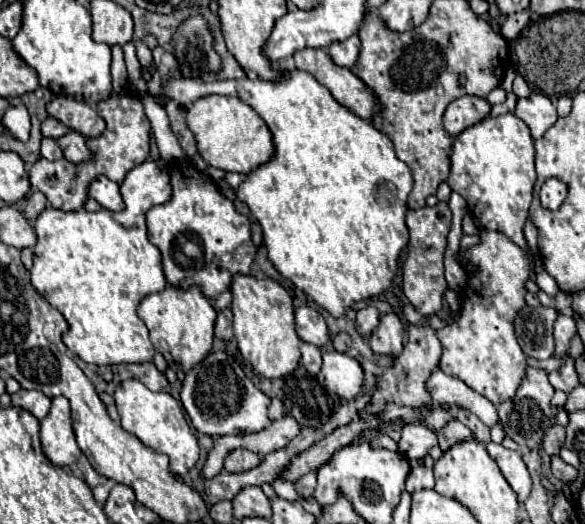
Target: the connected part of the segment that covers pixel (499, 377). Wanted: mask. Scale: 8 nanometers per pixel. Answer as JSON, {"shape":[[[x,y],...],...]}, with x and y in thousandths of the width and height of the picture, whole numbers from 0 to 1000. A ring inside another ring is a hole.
{"shape":[[[826,439],[822,462],[788,481],[788,496],[809,500],[815,515],[802,531],[795,561],[788,561],[798,573],[791,573],[785,611],[747,634],[757,656],[754,706],[853,771],[880,756],[901,706],[901,683],[877,634],[877,607],[897,584],[897,538],[908,527],[908,500],[897,477],[839,439]]]}

